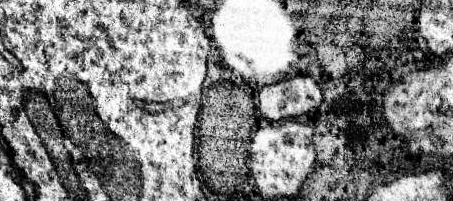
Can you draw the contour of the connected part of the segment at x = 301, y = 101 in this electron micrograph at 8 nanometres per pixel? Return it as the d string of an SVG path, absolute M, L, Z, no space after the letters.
M310 76L286 78L286 82L276 82L264 86L258 94L260 112L268 120L284 120L306 114L320 106L322 90Z

